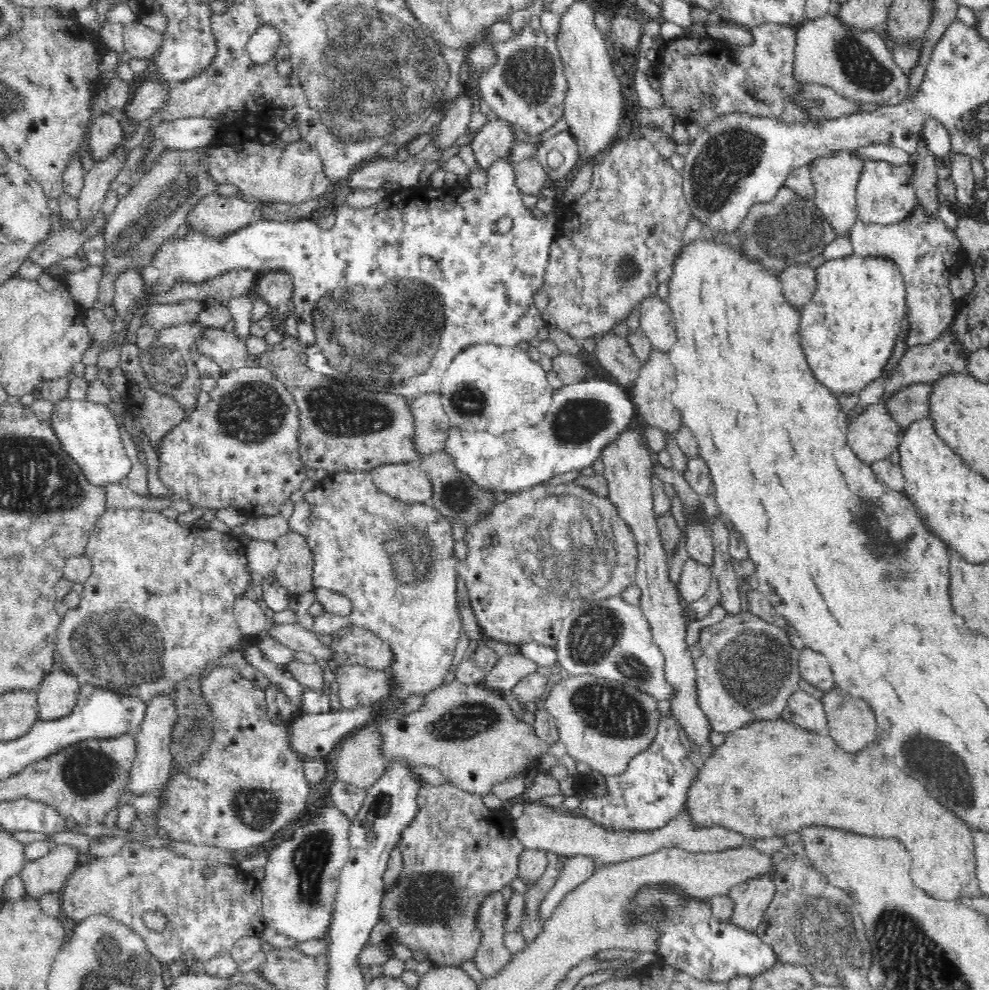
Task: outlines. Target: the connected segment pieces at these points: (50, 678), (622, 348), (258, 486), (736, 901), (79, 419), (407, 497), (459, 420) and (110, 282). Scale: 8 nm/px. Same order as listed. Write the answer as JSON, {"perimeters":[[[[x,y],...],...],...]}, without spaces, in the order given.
{"perimeters":[[[[58,669],[44,677],[34,691],[36,720],[52,722],[72,714],[79,697],[79,685],[78,679]]],[[[614,332],[596,337],[595,356],[618,385],[629,386],[641,369],[642,360],[628,344],[627,339]]],[[[260,365],[222,371],[210,401],[164,438],[158,474],[176,497],[198,507],[248,508],[257,516],[280,514],[280,506],[306,480],[300,441],[301,411],[270,369]]],[[[762,878],[734,886],[728,896],[732,900],[729,924],[754,932],[776,892],[775,882]]],[[[65,398],[57,402],[51,426],[60,437],[64,450],[78,462],[86,477],[98,486],[124,480],[132,462],[122,444],[122,434],[115,416],[106,404],[87,399]]],[[[417,463],[380,466],[370,473],[382,494],[407,505],[430,503],[433,496],[432,481]]],[[[472,341],[458,349],[441,377],[440,401],[450,424],[466,428],[512,429],[513,424],[537,421],[552,400],[552,386],[546,370],[528,355],[525,346],[499,345],[488,341]]],[[[196,148],[163,150],[160,164],[143,173],[139,183],[118,201],[114,211],[106,216],[103,263],[99,267],[97,299],[100,304],[112,304],[116,279],[128,271],[146,268],[168,238],[182,227],[188,213],[200,198],[215,194],[219,184],[212,184],[198,166]]]]}

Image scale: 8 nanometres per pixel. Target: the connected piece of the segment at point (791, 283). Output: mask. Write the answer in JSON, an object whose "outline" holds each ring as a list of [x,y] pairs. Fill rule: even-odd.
{"outline":[[[790,264],[776,274],[784,300],[796,309],[810,302],[815,291],[814,268],[808,264]]]}

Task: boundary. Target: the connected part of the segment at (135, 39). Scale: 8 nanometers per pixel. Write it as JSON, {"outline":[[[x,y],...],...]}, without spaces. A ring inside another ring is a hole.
{"outline":[[[139,22],[128,23],[122,28],[124,49],[134,58],[152,59],[166,43],[167,30],[158,32]]]}

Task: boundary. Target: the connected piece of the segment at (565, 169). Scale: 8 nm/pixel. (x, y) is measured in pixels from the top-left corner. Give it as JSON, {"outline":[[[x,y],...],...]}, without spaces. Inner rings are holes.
{"outline":[[[563,131],[558,134],[552,134],[550,139],[543,142],[535,151],[532,158],[542,167],[542,170],[549,176],[550,181],[560,180],[573,173],[574,166],[576,166],[577,150],[575,149],[575,142],[572,135],[568,131]],[[550,150],[558,150],[564,160],[562,164],[556,169],[552,169],[548,165],[548,152]]]}

